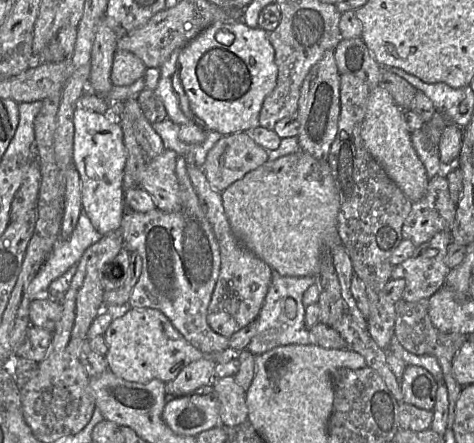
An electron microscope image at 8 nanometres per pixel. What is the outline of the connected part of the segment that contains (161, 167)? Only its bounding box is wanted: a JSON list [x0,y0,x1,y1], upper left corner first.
[139,149,181,213]

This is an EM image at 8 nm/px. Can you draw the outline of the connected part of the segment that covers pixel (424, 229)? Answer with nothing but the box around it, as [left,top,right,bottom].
[402,168,457,247]

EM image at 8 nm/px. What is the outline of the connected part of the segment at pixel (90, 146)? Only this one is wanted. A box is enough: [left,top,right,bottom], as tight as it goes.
[73,108,127,235]

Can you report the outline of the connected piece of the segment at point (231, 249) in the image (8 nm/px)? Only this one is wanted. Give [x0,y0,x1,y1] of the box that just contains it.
[187,165,272,338]

